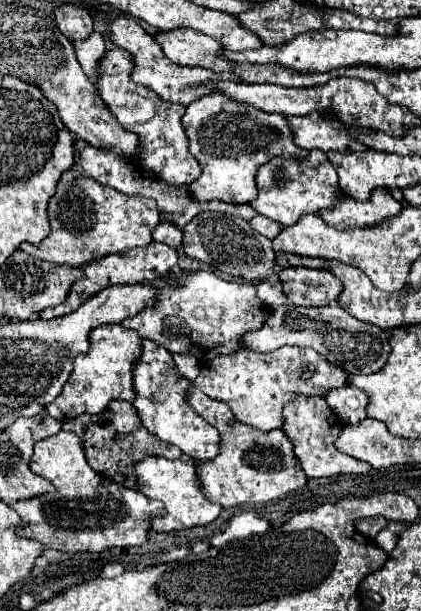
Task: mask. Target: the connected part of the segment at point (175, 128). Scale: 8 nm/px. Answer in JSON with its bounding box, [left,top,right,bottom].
[97,49,201,185]

